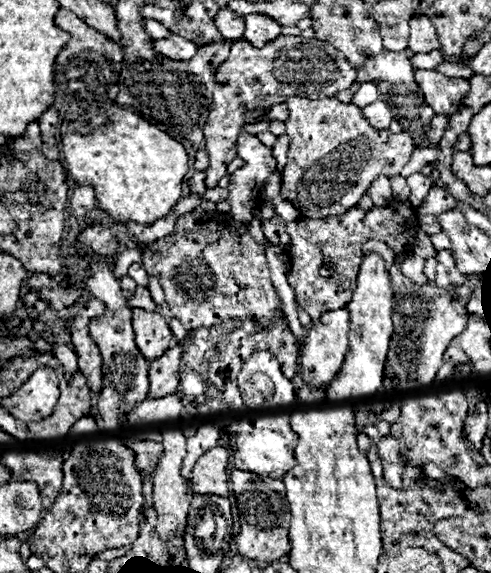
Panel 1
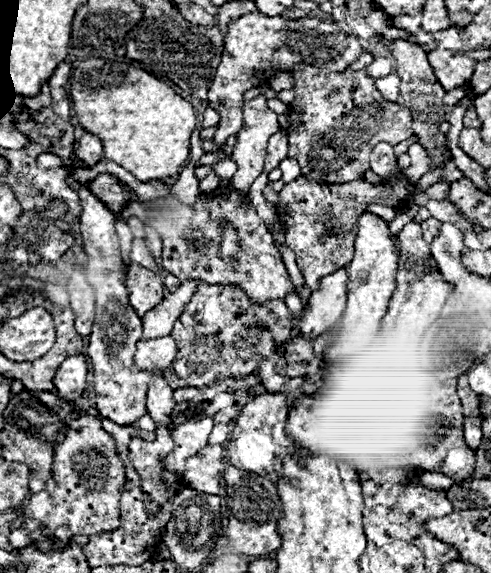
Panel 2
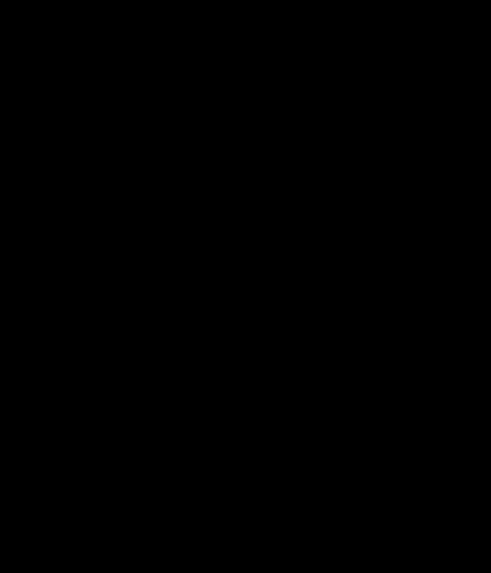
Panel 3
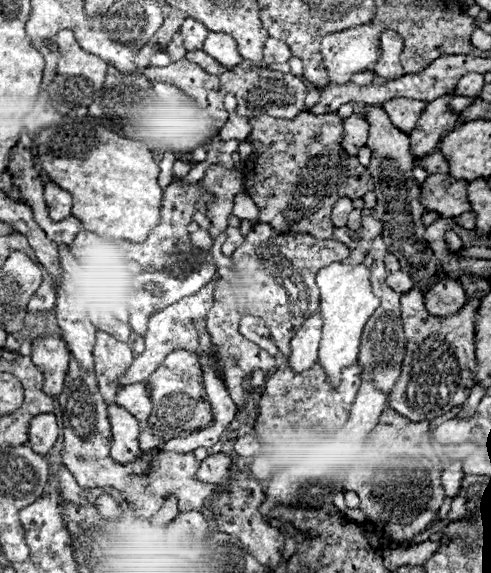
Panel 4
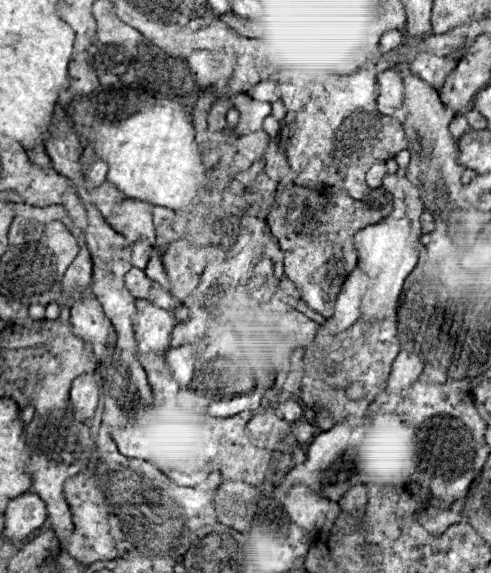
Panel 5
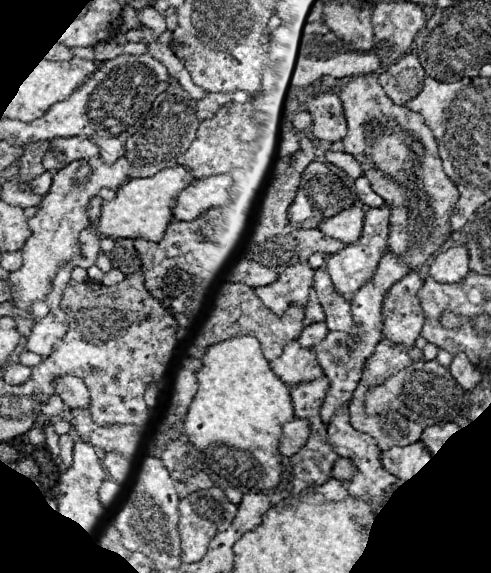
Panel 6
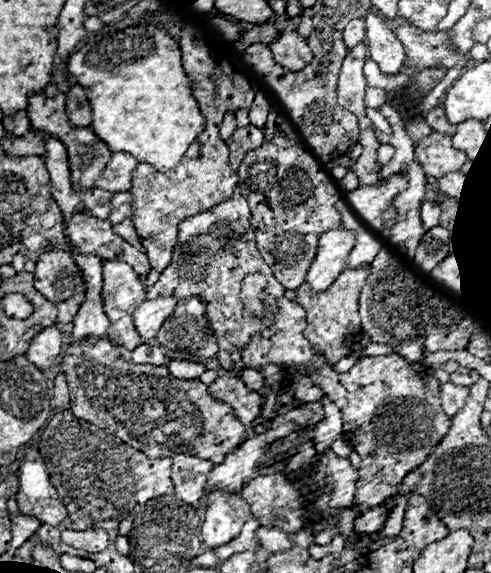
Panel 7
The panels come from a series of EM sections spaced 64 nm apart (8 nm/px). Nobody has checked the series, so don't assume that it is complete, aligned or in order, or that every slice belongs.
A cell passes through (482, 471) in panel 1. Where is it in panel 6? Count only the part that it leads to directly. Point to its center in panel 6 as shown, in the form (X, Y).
(218, 36)

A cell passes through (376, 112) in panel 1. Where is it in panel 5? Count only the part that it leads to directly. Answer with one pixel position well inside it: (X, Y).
(391, 99)

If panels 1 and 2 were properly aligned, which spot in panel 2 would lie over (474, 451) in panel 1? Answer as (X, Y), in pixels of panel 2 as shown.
(463, 454)

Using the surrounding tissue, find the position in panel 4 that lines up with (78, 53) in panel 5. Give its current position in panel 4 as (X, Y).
(47, 83)

